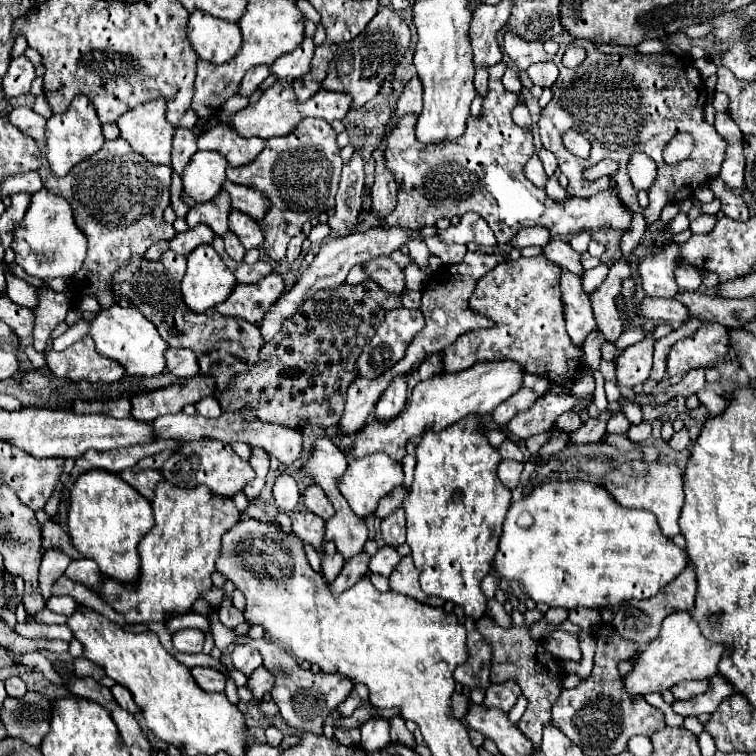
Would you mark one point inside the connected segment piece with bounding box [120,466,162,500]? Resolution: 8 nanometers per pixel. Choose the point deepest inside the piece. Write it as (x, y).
(144, 481)

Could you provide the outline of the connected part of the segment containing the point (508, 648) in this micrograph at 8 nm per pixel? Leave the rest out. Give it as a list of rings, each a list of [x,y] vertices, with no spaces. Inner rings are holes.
[[[526,610],[524,612],[524,626],[510,626],[510,628],[502,628],[494,622],[492,616],[482,616],[478,620],[478,632],[486,638],[486,642],[490,642],[492,646],[492,668],[490,668],[490,680],[494,678],[496,682],[496,672],[508,672],[506,676],[500,676],[502,680],[516,680],[522,686],[522,694],[528,700],[526,712],[522,714],[518,728],[522,730],[522,734],[534,744],[534,750],[540,752],[540,744],[542,744],[542,726],[546,722],[550,722],[550,708],[554,704],[554,698],[558,698],[558,692],[562,688],[564,682],[564,666],[558,658],[554,658],[548,650],[546,650],[546,642],[544,640],[536,640],[530,636],[530,626],[538,620],[542,620],[542,612],[538,610]]]

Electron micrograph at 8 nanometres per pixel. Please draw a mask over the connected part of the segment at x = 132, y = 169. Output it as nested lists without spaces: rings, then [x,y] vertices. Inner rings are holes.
[[[122,138],[104,142],[90,160],[80,162],[62,178],[48,174],[44,188],[70,204],[76,226],[88,238],[86,260],[74,278],[88,278],[88,296],[94,296],[102,308],[110,308],[118,302],[112,276],[120,266],[128,266],[134,256],[142,258],[154,242],[174,238],[174,228],[162,218],[164,208],[170,204],[170,174],[170,166],[150,164],[130,150]],[[92,278],[104,278],[104,286],[92,288]]]

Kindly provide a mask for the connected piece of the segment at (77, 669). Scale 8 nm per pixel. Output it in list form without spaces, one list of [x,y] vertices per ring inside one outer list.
[[[76,658],[74,664],[72,664],[72,670],[74,670],[74,674],[78,674],[80,678],[90,676],[90,678],[94,678],[98,684],[108,686],[108,688],[115,684],[112,678],[106,678],[106,674],[102,674],[102,666],[98,666],[96,662],[90,662],[88,658]]]

